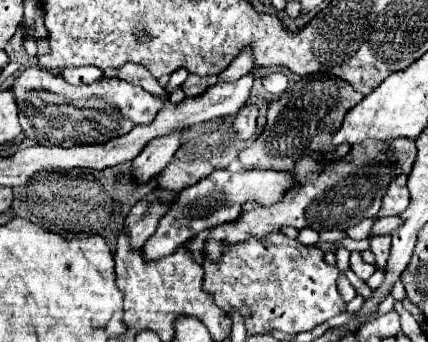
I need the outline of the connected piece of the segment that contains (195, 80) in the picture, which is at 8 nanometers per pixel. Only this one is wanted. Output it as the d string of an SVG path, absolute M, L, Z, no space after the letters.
M189 75L187 79L185 79L185 83L183 83L183 91L185 91L185 95L187 97L197 97L197 95L201 95L207 87L211 87L211 85L215 85L217 83L217 79L215 79L215 75L213 77L197 77L197 75Z

